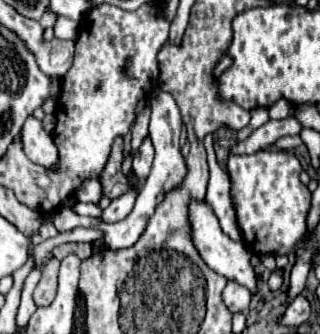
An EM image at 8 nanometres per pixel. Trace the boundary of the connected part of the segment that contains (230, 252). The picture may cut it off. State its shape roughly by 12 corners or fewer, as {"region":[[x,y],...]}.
{"region":[[188,203],[192,243],[206,265],[256,291],[252,253],[222,233],[212,205]]}

